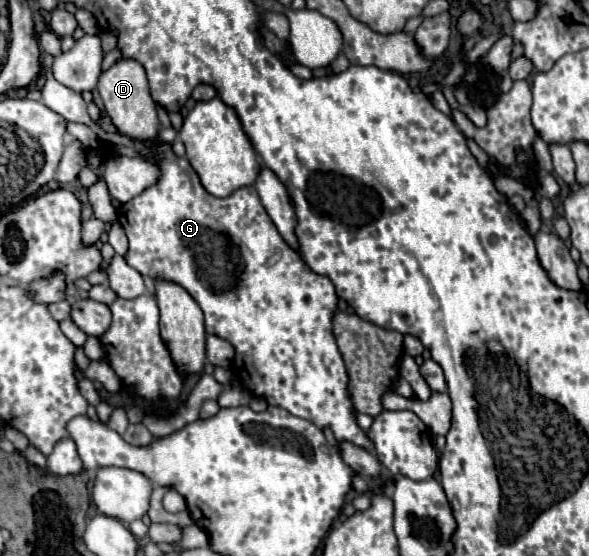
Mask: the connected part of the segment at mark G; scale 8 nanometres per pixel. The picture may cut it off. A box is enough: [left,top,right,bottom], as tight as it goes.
[118,146,372,450]

